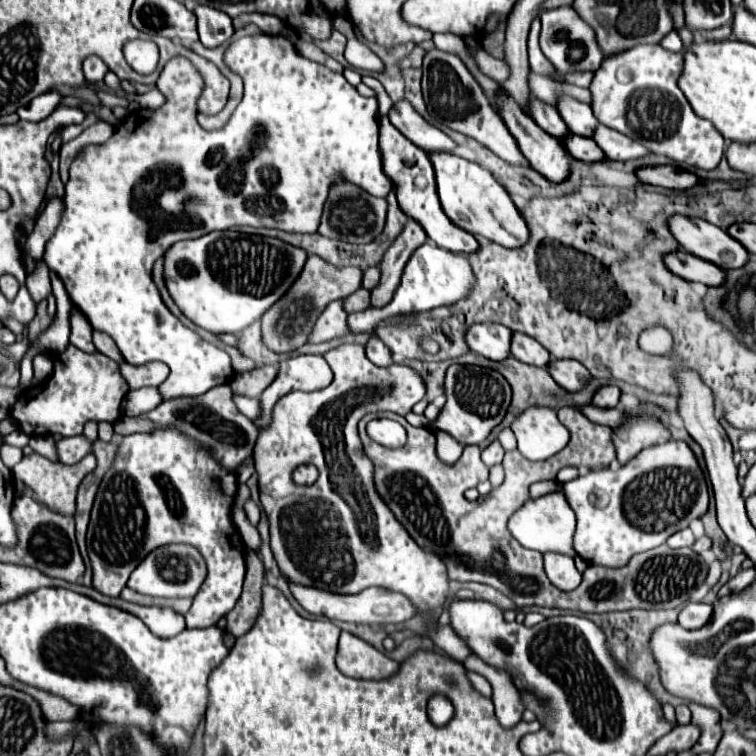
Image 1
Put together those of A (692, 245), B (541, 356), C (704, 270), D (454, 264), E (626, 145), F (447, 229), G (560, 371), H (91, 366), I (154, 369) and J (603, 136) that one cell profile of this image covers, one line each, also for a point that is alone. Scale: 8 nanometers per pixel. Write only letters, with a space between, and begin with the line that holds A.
A
B
C
D
E J
F
G
H
I

